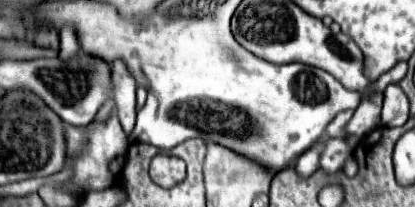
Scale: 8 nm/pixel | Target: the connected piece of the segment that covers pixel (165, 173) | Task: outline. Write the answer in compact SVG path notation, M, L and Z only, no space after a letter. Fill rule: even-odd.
M158 153L150 163L150 177L156 185L170 189L186 175L186 163L180 157Z

